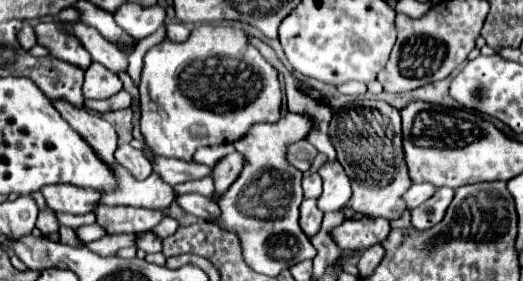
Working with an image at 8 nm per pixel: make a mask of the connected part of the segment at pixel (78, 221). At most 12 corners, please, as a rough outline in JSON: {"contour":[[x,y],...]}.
{"contour":[[95,213],[59,215],[61,225],[79,229],[95,223]]}

